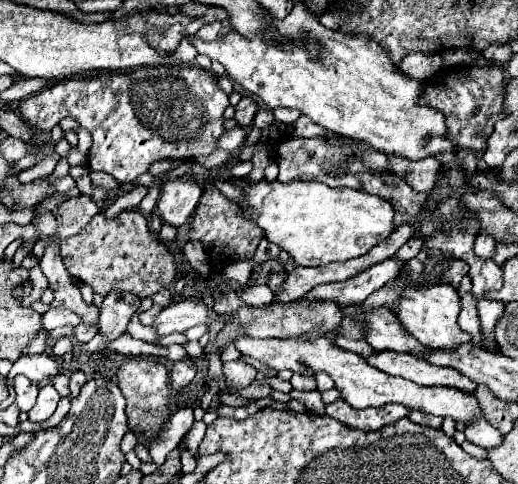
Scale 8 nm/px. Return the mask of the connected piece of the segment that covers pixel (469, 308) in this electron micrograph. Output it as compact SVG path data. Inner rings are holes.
M465 276L459 286L459 296L461 296L461 314L459 314L459 326L463 332L471 334L471 344L485 348L483 338L479 338L479 314L477 314L477 302L475 296L471 294L471 280Z

